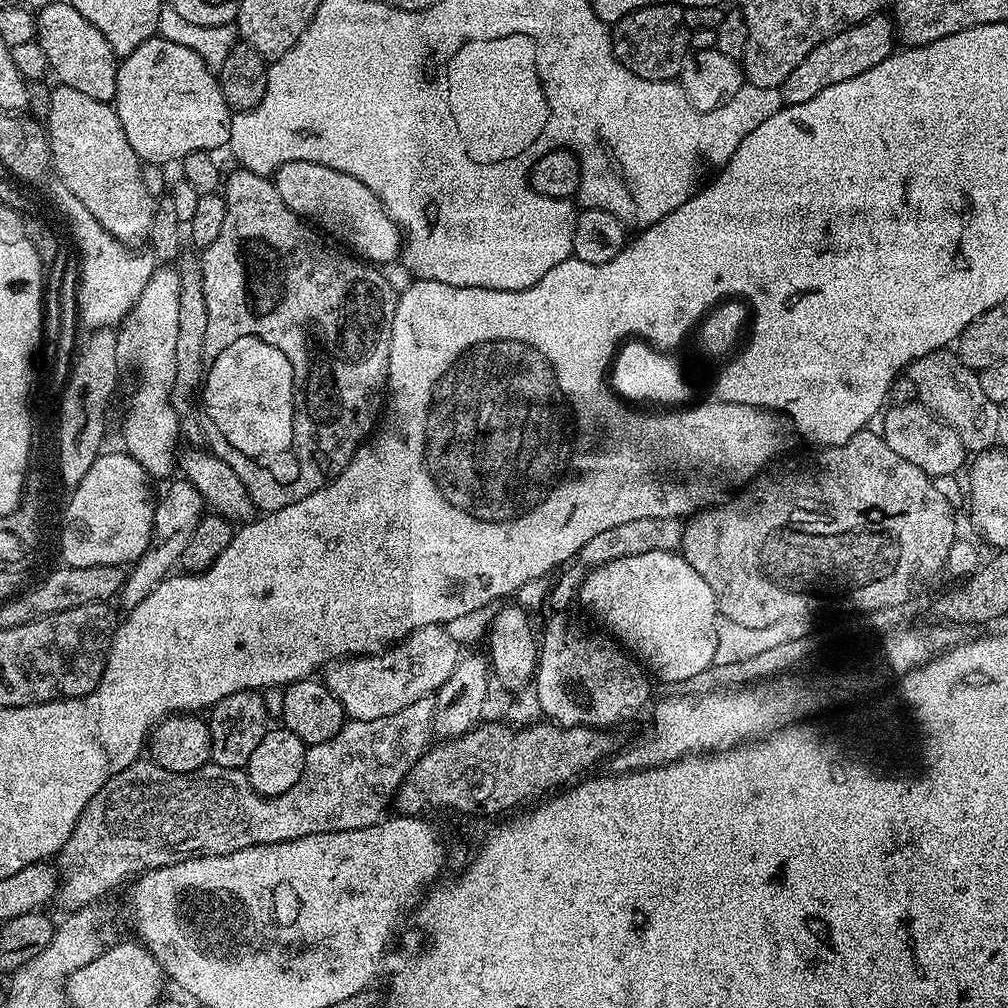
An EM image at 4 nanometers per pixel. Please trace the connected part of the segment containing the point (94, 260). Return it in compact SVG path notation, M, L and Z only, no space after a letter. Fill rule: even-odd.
M57 187L56 200L76 231L76 244L80 247L78 261L84 268L79 274L79 323L83 327L85 324L88 330L119 325L150 281L154 269L153 257L147 251L133 250L123 241L116 240L96 221L94 214L90 214L90 210L86 210L86 206L70 194L70 190Z

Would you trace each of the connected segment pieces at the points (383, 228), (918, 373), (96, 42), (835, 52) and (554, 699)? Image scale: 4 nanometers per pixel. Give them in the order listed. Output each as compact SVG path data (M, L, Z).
M286 162L275 172L274 183L278 194L282 194L282 202L286 202L296 216L311 222L333 241L341 240L336 242L357 257L383 266L393 263L401 255L400 228L390 219L370 186L362 186L358 178L350 178L350 174L342 174L342 170L318 162Z
M940 349L913 360L908 375L915 384L919 403L958 434L965 451L979 454L997 443L1000 430L1000 408L986 398L977 371L968 368L949 349Z
M50 2L35 13L36 43L42 46L46 54L51 75L57 76L60 84L70 86L70 90L79 90L89 98L112 102L116 99L118 86L118 57L116 51L102 38L98 26L90 26L70 2L56 4Z
M884 14L870 16L862 23L834 34L834 38L814 46L814 50L810 50L810 54L806 54L806 58L802 58L794 70L790 70L779 87L781 101L785 105L810 102L810 98L814 98L814 94L822 94L826 86L835 86L838 82L846 82L846 78L858 78L858 74L866 74L866 70L878 66L878 62L892 55L892 40L894 24Z
M552 614L548 620L548 629L542 632L540 663L536 665L534 685L543 715L549 721L563 724L565 728L583 726L601 730L615 729L615 724L624 724L632 720L648 704L647 671L615 639L607 635L599 636L568 614Z

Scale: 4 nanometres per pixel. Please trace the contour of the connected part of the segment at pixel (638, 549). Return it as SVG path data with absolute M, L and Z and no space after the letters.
M674 516L670 518L638 518L634 522L622 522L622 526L613 526L610 530L602 530L602 534L594 534L594 538L590 538L590 542L586 542L586 546L582 546L578 562L576 562L581 565L573 563L571 566L565 567L555 577L555 579L557 578L556 585L553 583L550 588L550 604L553 604L556 607L553 609L556 610L567 609L564 607L571 600L577 599L580 581L584 579L586 570L602 566L614 558L626 558L630 554L646 554L646 550L675 552L679 549L683 537L684 527L681 521Z

